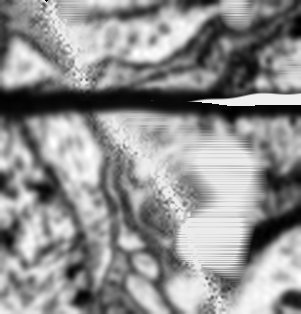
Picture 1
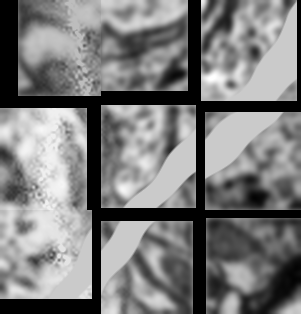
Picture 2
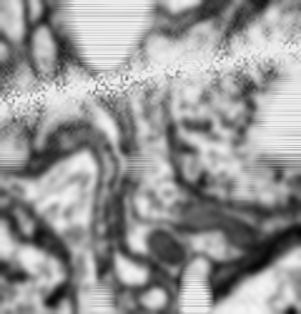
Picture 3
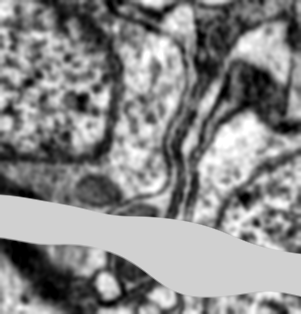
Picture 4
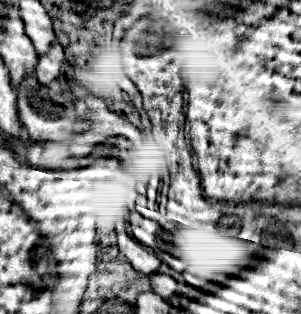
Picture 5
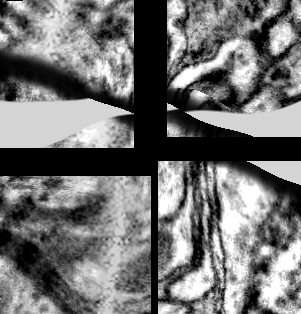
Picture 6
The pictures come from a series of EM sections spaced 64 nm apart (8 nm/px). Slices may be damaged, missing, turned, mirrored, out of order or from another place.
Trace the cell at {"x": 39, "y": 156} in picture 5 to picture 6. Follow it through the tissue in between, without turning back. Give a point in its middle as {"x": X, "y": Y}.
{"x": 265, "y": 106}

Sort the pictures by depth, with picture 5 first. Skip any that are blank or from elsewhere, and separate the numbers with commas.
5, 3, 6, 2, 4, 1

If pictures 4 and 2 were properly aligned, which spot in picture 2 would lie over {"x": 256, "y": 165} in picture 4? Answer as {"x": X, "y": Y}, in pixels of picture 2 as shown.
{"x": 11, "y": 144}

